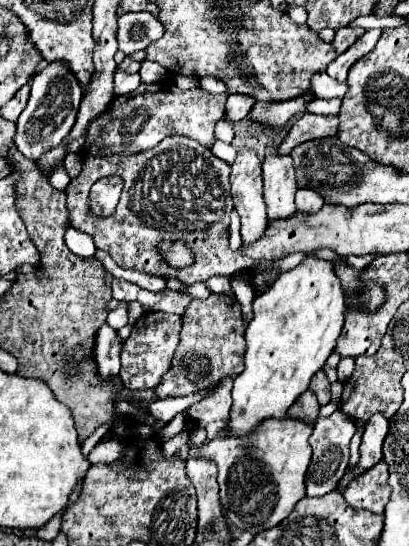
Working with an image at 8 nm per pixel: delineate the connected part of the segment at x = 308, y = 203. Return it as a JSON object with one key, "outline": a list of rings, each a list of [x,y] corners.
{"outline":[[[300,188],[296,192],[296,208],[302,212],[318,212],[324,206],[324,200],[320,194],[316,194],[314,190],[308,188]]]}

